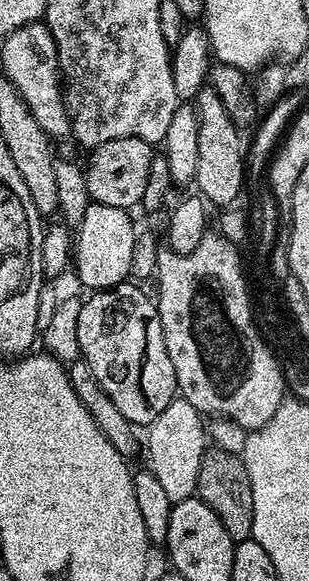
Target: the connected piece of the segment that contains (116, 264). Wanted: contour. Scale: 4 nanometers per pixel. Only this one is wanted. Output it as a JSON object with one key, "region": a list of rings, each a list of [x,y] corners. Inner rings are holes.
{"region":[[[94,203],[85,211],[85,219],[81,219],[73,237],[73,270],[87,291],[112,289],[131,277],[133,243],[137,232],[131,216],[126,209]]]}

